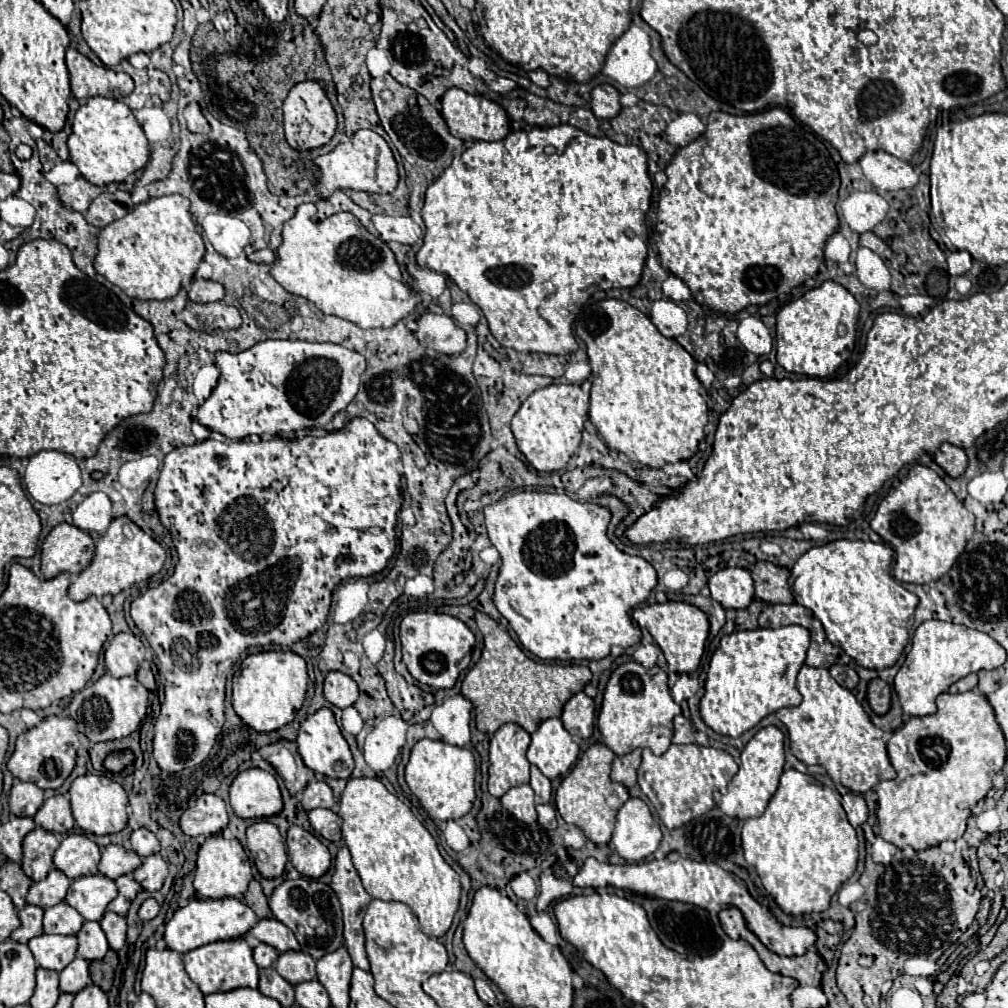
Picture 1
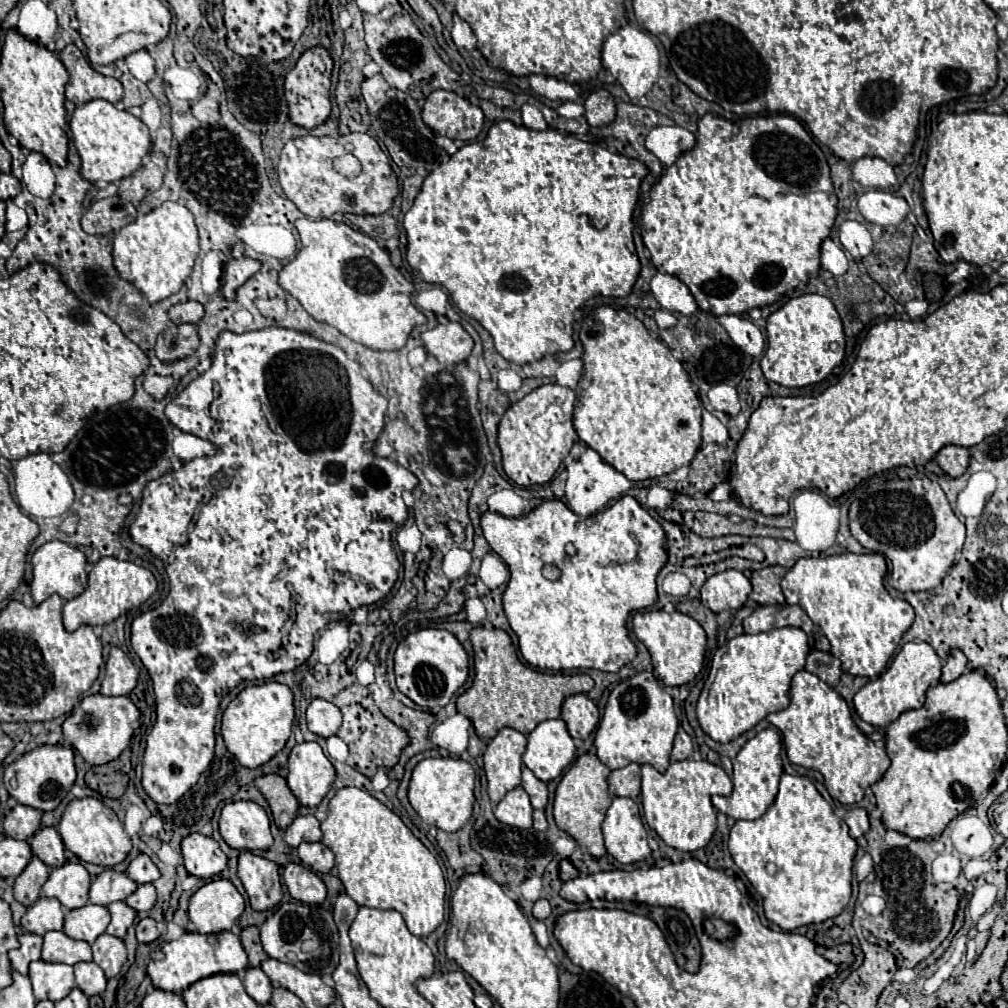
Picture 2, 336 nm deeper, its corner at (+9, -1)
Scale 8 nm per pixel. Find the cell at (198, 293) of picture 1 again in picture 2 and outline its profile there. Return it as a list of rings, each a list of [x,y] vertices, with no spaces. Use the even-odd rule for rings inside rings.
[[[187,300],[187,302],[177,302],[171,306],[169,310],[169,318],[175,324],[183,324],[183,322],[193,322],[197,324],[205,314],[205,308],[201,302],[195,300]]]

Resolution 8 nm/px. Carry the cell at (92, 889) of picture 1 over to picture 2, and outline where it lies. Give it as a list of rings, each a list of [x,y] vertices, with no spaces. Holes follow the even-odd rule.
[[[85,904],[81,908],[69,910],[65,914],[65,934],[75,938],[75,940],[85,940],[85,942],[93,942],[99,934],[105,932],[107,924],[109,924],[111,916],[107,906],[99,906],[99,904]]]

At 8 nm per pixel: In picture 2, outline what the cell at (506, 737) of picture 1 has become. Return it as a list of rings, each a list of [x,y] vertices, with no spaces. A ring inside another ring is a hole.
[[[513,728],[499,730],[499,734],[487,744],[483,768],[489,784],[487,792],[493,804],[497,804],[509,790],[521,784],[521,756],[525,748],[527,738]]]

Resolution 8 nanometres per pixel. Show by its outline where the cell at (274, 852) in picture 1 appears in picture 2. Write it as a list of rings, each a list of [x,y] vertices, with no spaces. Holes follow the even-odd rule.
[[[243,850],[239,854],[239,878],[245,886],[253,910],[269,910],[281,900],[279,866],[259,854]]]

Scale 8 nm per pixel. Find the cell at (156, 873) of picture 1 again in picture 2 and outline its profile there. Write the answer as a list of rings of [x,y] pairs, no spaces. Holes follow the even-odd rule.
[[[139,884],[137,890],[127,896],[125,900],[131,908],[135,908],[137,912],[147,912],[155,906],[155,886],[153,884]]]

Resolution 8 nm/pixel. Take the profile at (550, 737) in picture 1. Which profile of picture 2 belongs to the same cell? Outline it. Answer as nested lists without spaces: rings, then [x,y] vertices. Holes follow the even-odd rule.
[[[561,718],[541,722],[527,740],[523,764],[543,782],[561,776],[575,760],[575,744]]]

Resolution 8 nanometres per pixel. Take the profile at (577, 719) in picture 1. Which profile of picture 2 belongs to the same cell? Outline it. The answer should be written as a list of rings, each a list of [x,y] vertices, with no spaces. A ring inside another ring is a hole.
[[[585,694],[569,696],[561,708],[561,720],[573,738],[585,740],[599,722],[599,710]]]

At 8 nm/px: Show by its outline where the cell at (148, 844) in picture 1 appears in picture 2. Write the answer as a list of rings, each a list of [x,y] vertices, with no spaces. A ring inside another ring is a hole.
[[[139,854],[137,858],[133,858],[129,862],[127,876],[131,880],[135,880],[137,884],[145,884],[145,882],[153,882],[159,878],[159,868],[151,862],[151,858],[147,854]]]

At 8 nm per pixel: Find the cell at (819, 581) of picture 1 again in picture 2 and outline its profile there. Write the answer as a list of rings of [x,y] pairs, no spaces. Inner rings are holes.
[[[837,554],[825,558],[801,558],[795,562],[793,568],[781,578],[781,588],[785,594],[787,604],[801,606],[813,624],[819,624],[827,640],[831,642],[831,654],[841,660],[845,672],[853,676],[867,676],[877,678],[885,668],[891,656],[895,654],[903,632],[913,624],[913,608],[909,602],[901,598],[893,598],[885,586],[883,576],[887,572],[885,558],[881,554]]]

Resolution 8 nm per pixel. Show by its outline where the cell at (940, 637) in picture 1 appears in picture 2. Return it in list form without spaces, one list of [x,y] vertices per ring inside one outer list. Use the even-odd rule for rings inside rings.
[[[907,642],[903,644],[901,652],[895,656],[891,666],[877,678],[867,682],[853,698],[857,714],[875,726],[887,726],[899,718],[899,714],[907,710],[917,710],[925,704],[925,692],[931,684],[939,682],[941,678],[943,660],[937,656],[935,648],[927,642]]]

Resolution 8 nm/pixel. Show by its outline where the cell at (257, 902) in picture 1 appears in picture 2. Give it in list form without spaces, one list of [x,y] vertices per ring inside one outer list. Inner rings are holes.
[[[247,926],[241,930],[241,942],[243,942],[243,948],[249,956],[249,966],[259,966],[261,960],[265,960],[265,950],[261,946],[261,940],[259,940],[259,928],[257,926]]]

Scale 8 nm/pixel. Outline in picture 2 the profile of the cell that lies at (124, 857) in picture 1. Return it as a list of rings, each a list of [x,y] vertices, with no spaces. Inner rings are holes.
[[[105,868],[101,874],[93,878],[89,898],[93,904],[109,906],[115,900],[125,900],[125,896],[135,892],[135,888],[137,888],[137,882],[131,880],[125,872]]]

